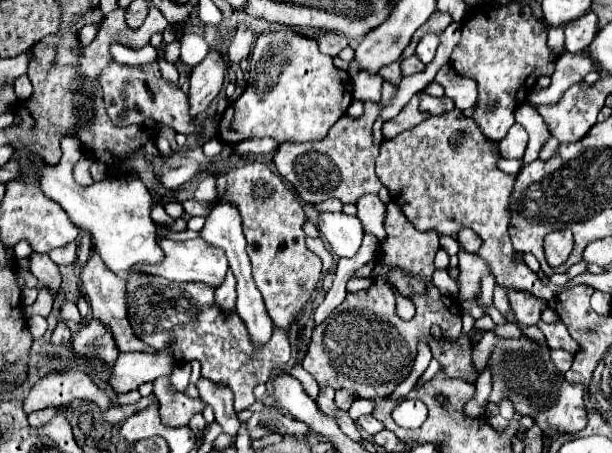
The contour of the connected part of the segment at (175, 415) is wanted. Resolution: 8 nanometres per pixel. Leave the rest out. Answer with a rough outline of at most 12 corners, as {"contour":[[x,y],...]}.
{"contour":[[168,378],[154,382],[164,426],[186,426],[202,400],[176,392]]}

